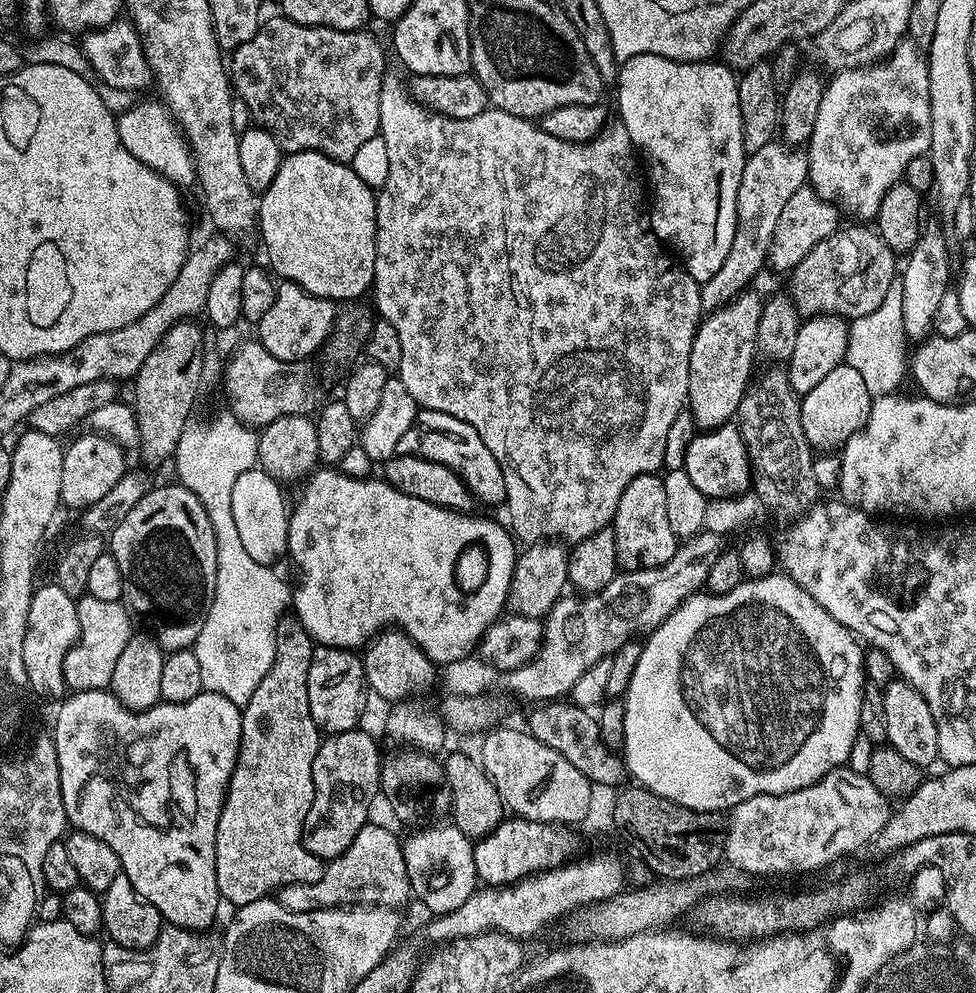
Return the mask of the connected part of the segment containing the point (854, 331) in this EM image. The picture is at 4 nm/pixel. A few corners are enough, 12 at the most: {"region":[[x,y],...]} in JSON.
{"region":[[899,295],[851,321],[843,359],[873,398],[910,368]]}

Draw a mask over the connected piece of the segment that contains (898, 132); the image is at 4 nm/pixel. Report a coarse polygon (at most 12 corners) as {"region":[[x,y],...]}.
{"region":[[901,42],[827,81],[807,183],[875,221],[929,151],[928,62]]}

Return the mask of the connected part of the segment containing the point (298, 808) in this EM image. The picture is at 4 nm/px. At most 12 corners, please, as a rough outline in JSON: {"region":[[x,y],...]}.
{"region":[[295,623],[242,712],[216,831],[232,906],[323,881],[304,849],[322,730]]}

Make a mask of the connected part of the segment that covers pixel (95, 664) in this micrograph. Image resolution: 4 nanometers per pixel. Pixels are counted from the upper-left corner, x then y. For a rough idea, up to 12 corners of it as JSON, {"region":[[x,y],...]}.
{"region":[[76,600],[64,683],[104,690],[134,635],[120,600]]}

